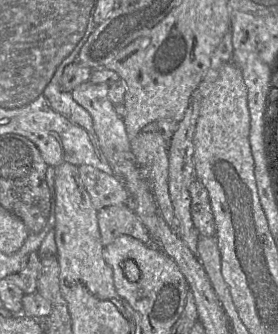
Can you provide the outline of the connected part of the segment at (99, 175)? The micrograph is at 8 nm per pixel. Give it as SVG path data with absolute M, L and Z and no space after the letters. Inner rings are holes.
M81 165L78 169L81 181L97 211L108 206L130 203L127 189L116 176L90 165Z

